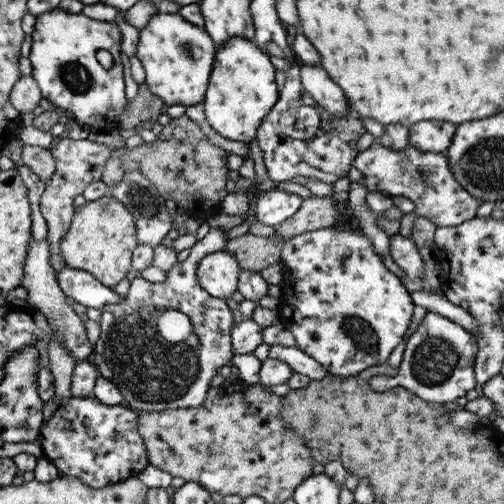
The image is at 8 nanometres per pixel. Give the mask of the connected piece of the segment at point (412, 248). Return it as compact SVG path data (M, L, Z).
M396 233L389 236L389 254L394 262L406 273L410 281L424 278L424 261L421 259L419 249L408 237Z

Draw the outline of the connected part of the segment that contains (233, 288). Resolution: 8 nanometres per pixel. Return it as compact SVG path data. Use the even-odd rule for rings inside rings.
M222 250L206 255L198 263L196 277L201 288L210 296L226 300L237 291L241 272L237 258Z

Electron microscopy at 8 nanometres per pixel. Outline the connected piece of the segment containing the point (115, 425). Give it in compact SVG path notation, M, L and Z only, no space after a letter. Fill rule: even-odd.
M72 397L55 416L42 424L39 447L62 475L79 478L90 488L111 487L136 477L149 464L143 438L137 429L139 412L124 404L104 406L96 397Z

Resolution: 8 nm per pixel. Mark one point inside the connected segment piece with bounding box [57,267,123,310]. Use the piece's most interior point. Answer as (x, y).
(79, 286)

